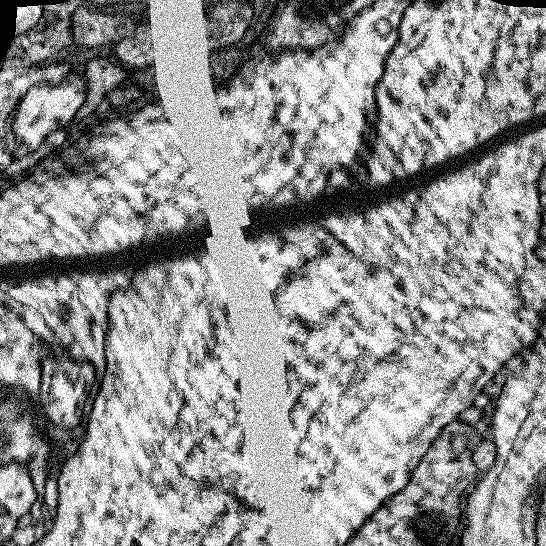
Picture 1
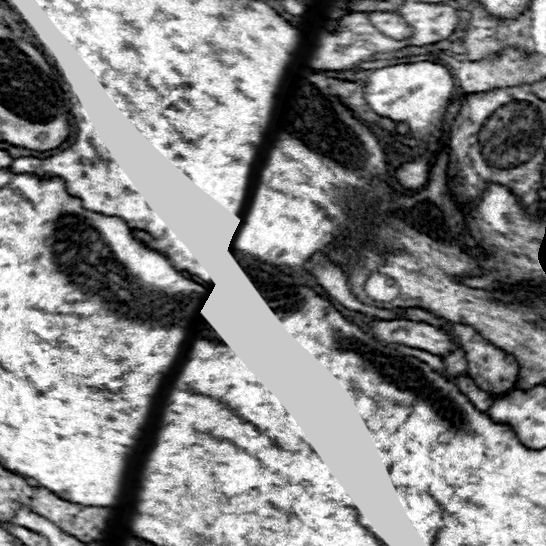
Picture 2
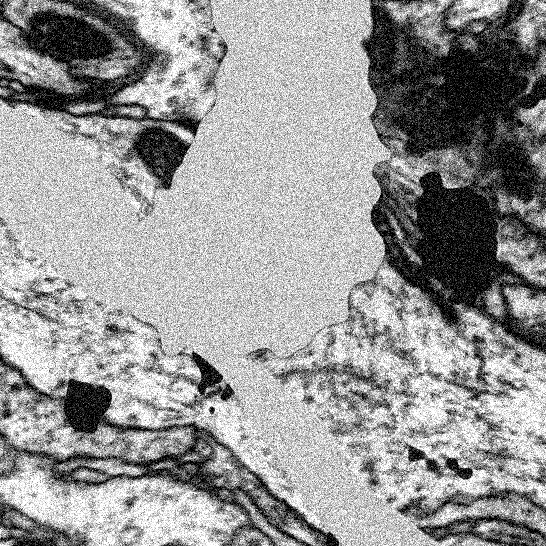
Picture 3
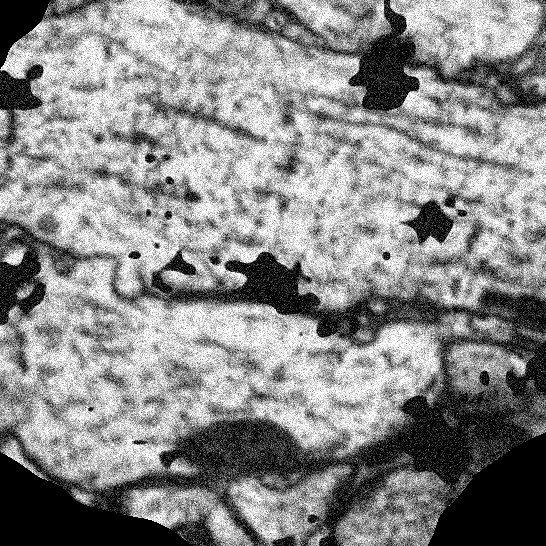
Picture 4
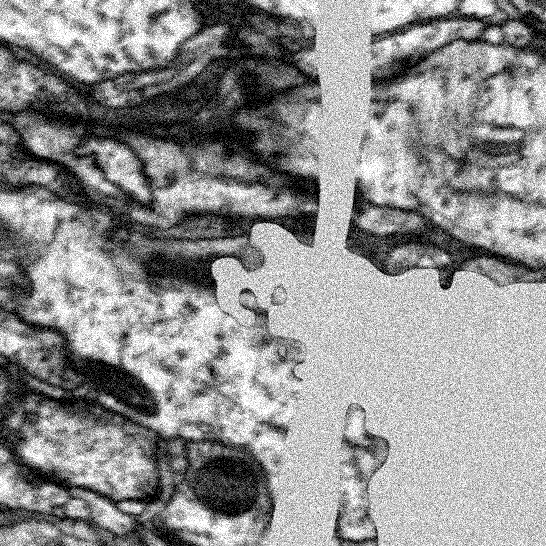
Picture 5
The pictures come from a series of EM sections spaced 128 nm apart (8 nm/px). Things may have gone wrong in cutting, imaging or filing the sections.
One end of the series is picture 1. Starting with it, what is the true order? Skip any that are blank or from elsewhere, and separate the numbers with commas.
1, 4, 2, 3, 5

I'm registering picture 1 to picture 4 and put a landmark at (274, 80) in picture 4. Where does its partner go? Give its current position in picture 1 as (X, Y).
(439, 355)

